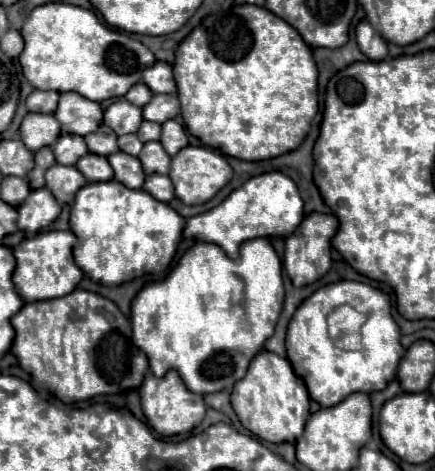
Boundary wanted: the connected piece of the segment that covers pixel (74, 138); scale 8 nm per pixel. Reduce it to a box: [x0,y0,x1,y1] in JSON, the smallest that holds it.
[52,135,88,165]

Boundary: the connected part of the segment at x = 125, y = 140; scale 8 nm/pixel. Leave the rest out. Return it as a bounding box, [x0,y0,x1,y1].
[118,133,142,155]

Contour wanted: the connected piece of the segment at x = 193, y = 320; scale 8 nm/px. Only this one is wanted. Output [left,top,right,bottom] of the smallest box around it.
[132,237,282,395]

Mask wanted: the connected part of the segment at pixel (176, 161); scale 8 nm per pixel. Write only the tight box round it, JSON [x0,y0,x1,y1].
[170,145,232,205]

